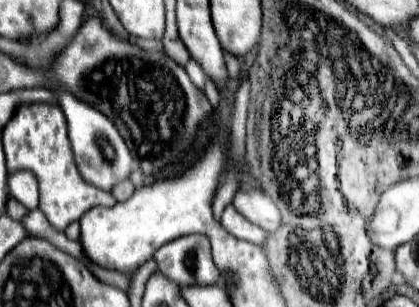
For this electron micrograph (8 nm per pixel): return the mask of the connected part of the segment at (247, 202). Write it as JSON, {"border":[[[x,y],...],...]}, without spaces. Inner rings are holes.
{"border":[[[251,191],[249,195],[235,195],[235,207],[253,223],[267,231],[277,231],[283,225],[281,211],[275,201],[263,191]]]}

